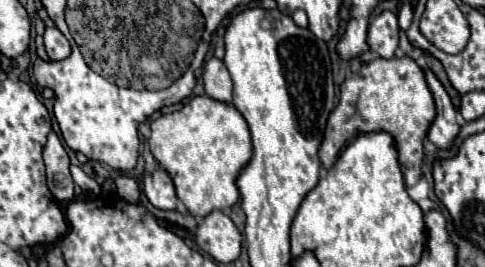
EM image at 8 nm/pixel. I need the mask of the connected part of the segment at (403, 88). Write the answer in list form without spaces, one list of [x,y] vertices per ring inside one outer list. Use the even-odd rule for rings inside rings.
[[[393,57],[393,59],[373,59],[363,63],[357,73],[341,85],[339,105],[327,119],[325,137],[319,149],[319,157],[325,169],[337,161],[341,149],[361,131],[389,131],[397,137],[399,163],[407,187],[415,185],[421,179],[423,165],[423,139],[435,119],[435,101],[425,81],[425,71],[411,57]]]

